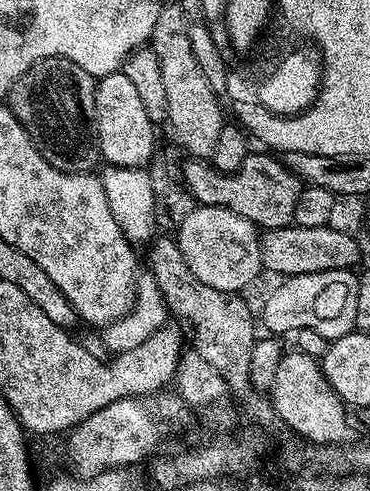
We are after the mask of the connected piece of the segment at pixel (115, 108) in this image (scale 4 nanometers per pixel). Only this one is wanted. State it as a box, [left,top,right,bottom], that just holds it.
[94,70,157,167]

